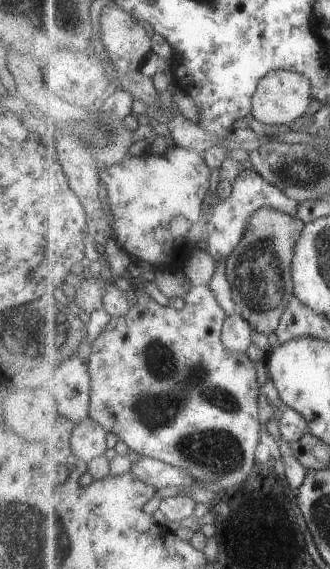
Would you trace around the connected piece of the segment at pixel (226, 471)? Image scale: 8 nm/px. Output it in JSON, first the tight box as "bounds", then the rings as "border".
{"bounds":[87,249,261,488],"border":[[[198,249],[185,262],[186,271],[190,272],[190,286],[195,287],[185,298],[185,306],[182,309],[161,306],[149,297],[147,292],[142,292],[139,288],[133,288],[127,293],[131,300],[131,310],[125,316],[111,317],[105,328],[98,334],[90,350],[87,351],[89,359],[89,370],[92,376],[91,408],[89,418],[97,421],[109,433],[113,433],[117,438],[126,443],[129,448],[138,453],[141,457],[151,457],[163,462],[173,464],[177,468],[189,470],[195,480],[205,484],[205,488],[217,486],[217,488],[233,488],[241,482],[245,482],[256,469],[255,450],[259,446],[259,432],[261,432],[261,418],[259,418],[259,374],[254,362],[245,352],[233,352],[224,345],[222,340],[222,330],[225,320],[228,317],[221,304],[217,302],[215,294],[211,292],[209,284],[215,274],[215,258],[205,250]]]}

